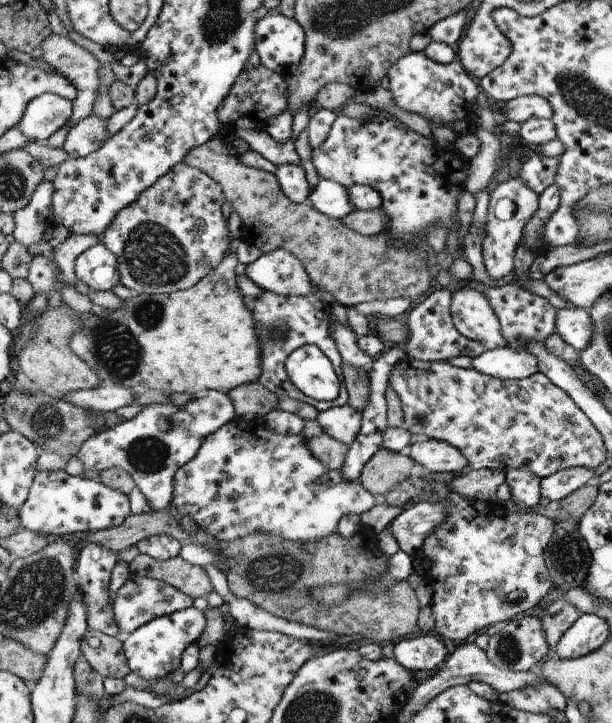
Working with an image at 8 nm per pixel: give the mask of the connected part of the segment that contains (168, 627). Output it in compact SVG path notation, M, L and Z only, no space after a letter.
M192 605L187 609L173 612L172 615L152 619L137 628L132 635L123 637L123 649L131 672L149 680L154 688L157 678L164 678L181 666L181 656L185 648L197 642L204 632L206 621L205 612Z

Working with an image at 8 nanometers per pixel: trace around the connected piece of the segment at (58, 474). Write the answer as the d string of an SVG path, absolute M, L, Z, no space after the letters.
M39 468L27 499L19 508L19 517L24 528L54 539L70 539L74 534L87 530L93 533L119 527L130 514L132 512L128 496L123 492L106 486L100 480L70 475L64 469L44 471Z

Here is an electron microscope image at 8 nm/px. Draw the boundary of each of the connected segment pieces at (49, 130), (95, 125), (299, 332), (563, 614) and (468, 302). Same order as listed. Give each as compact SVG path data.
M42 93L29 100L22 118L15 126L29 141L47 143L57 131L69 122L73 102L58 93Z
M93 112L88 118L78 121L67 134L63 149L70 155L69 158L88 156L91 152L97 151L110 138L106 130L106 121L98 118Z
M261 289L255 297L251 299L244 298L244 300L246 300L245 307L253 316L255 334L257 335L257 343L259 344L259 354L261 355L261 373L259 374L258 381L282 401L287 398L298 399L300 402L314 405L319 412L348 404L349 394L343 384L340 387L339 395L333 401L317 401L300 392L291 381L285 369L286 359L293 350L304 345L318 345L320 350L332 362L338 378L341 382L343 380L343 360L330 334L330 312L328 312L328 305L320 297L319 293L311 290L304 296L282 296L275 292Z
M563 599L554 601L552 605L548 606L546 614L540 620L550 652L541 658L538 666L542 666L542 663L546 662L546 660L555 657L557 642L579 616L576 607L568 604Z
M464 282L463 287L447 295L446 304L458 333L480 341L488 351L507 346L498 317L482 291Z

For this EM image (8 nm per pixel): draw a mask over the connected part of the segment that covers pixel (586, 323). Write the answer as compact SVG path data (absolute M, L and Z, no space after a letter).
M564 307L555 314L555 332L571 344L577 352L589 345L593 324L589 312L583 307Z

